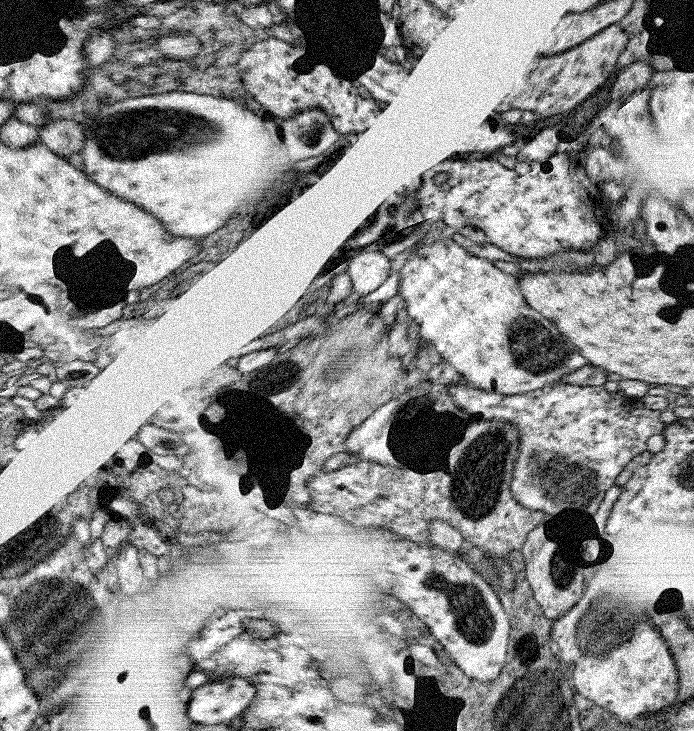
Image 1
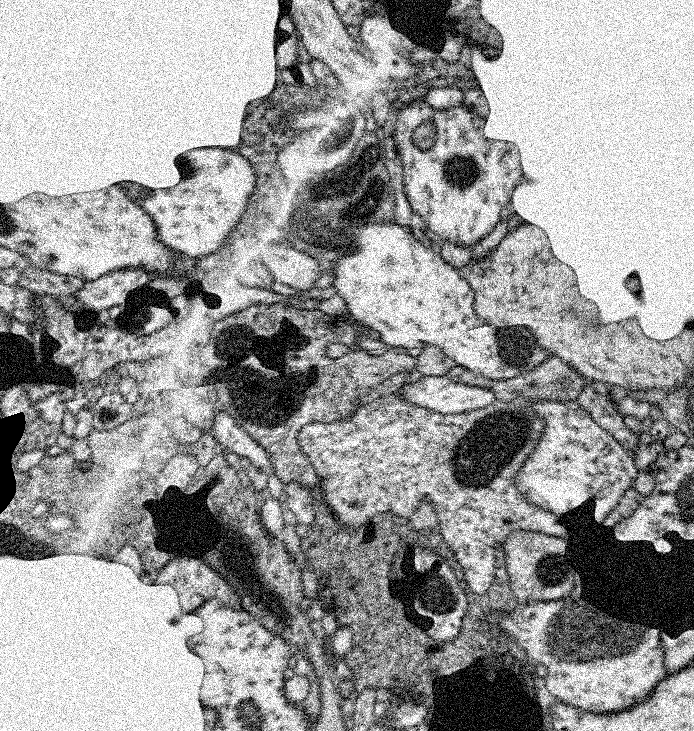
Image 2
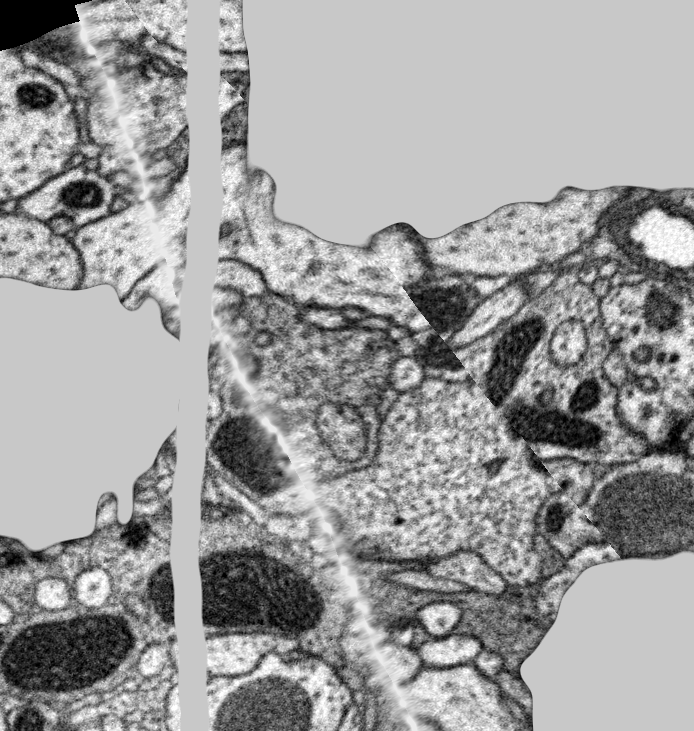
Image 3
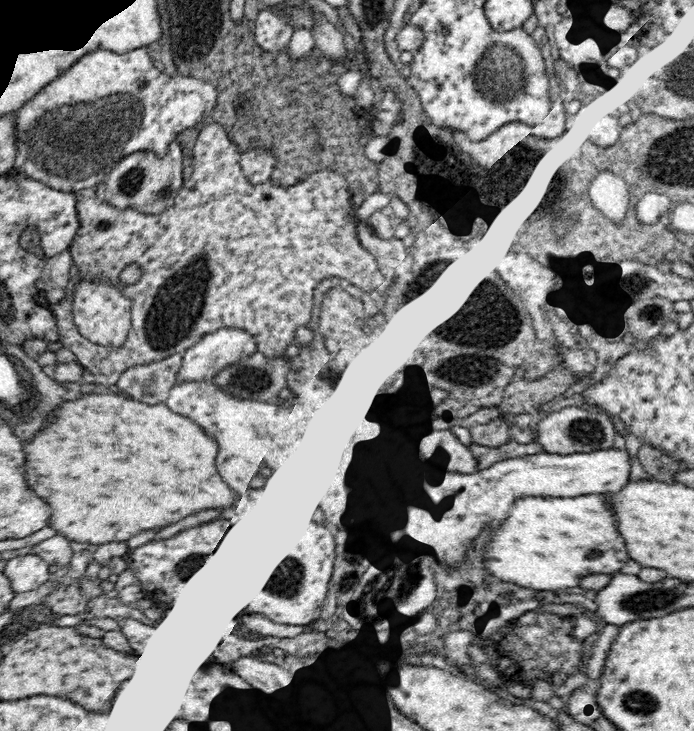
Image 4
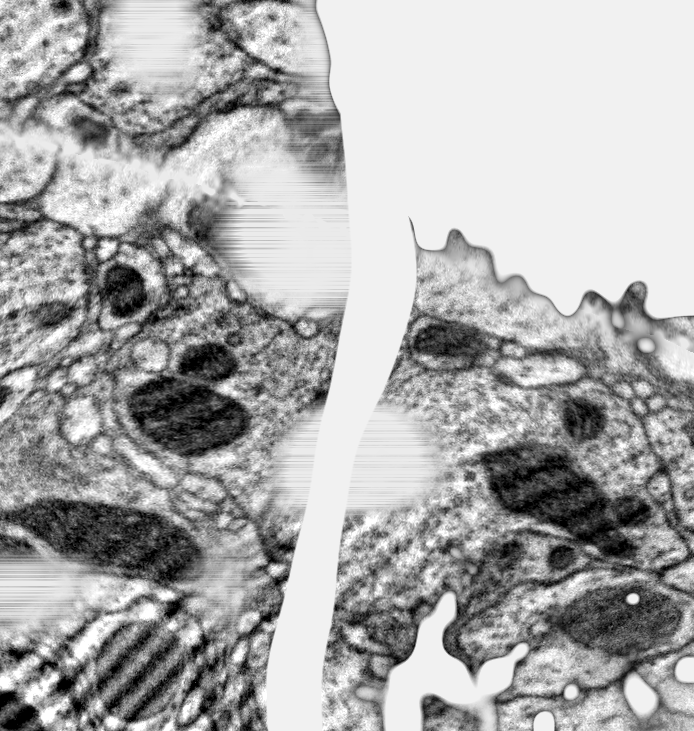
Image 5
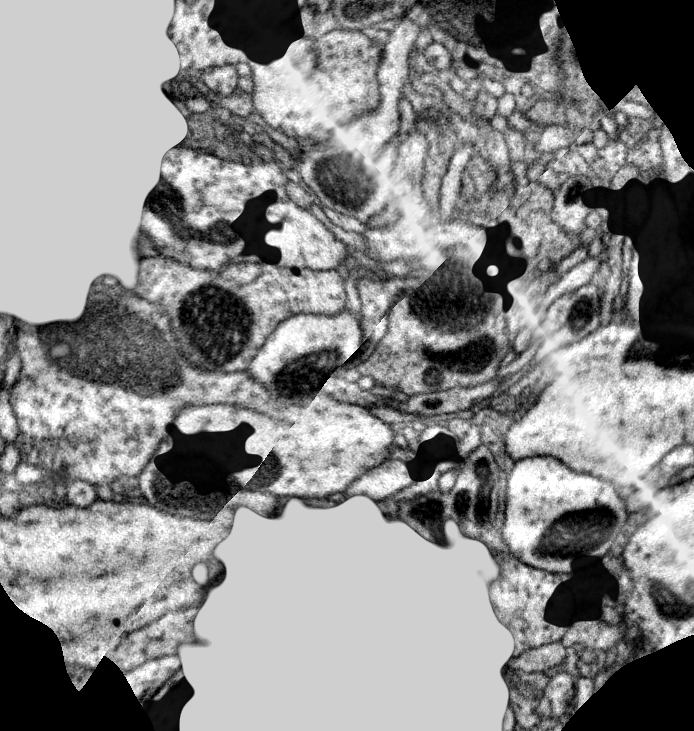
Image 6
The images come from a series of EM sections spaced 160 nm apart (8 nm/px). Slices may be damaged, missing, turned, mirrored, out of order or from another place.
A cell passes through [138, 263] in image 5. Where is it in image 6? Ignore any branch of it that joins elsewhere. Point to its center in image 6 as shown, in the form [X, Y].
[573, 315]

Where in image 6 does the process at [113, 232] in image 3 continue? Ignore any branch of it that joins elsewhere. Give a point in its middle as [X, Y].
[550, 518]

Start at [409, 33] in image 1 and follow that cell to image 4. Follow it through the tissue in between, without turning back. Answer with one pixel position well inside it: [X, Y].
[53, 659]

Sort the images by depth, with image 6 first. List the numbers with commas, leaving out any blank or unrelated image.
6, 1, 2, 4, 3, 5

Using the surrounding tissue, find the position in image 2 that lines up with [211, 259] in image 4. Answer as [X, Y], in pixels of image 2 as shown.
[464, 463]

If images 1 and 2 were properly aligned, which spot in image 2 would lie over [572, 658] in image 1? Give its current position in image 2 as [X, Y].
[555, 659]

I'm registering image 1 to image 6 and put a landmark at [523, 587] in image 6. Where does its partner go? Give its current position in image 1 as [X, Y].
[293, 108]

